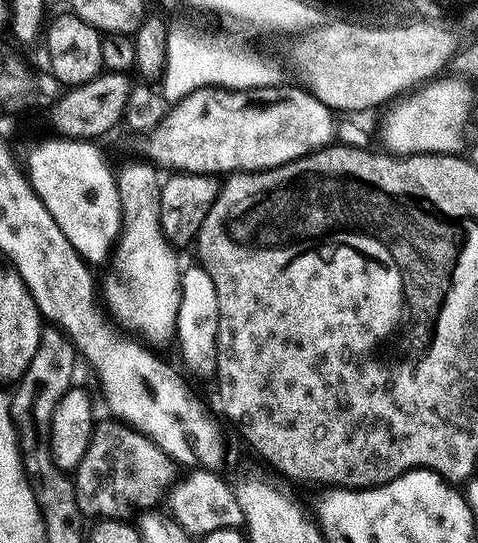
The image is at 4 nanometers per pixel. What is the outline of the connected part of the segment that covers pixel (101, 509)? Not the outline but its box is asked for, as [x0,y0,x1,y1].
[73,418,176,518]

